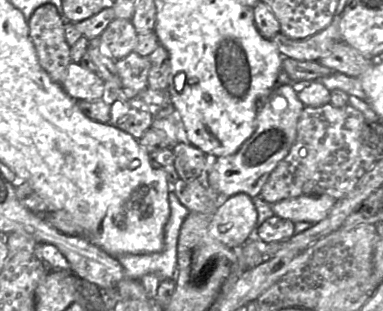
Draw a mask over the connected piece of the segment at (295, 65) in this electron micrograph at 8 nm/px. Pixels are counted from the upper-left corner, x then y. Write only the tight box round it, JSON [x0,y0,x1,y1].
[279,57,340,84]

